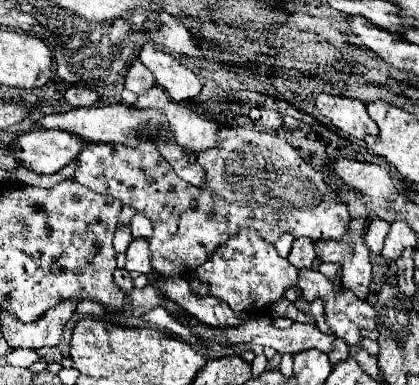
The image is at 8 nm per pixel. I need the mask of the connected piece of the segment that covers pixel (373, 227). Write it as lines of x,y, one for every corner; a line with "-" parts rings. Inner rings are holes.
374,217
368,225
368,231
364,235
366,245
370,247
370,251
374,251
376,255
382,253
382,247
384,247
384,239
386,239
386,233
390,229
390,223

